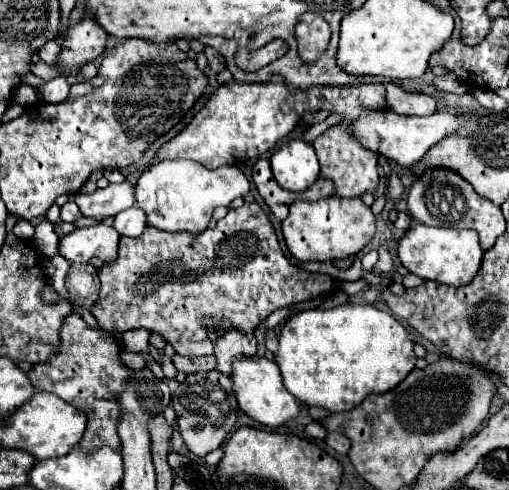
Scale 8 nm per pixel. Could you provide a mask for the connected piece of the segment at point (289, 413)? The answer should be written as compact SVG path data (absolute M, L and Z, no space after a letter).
M265 357L235 359L231 379L235 385L235 397L239 399L239 407L257 423L263 423L267 427L279 427L299 415L299 401L285 389L281 371L275 361L269 361Z

